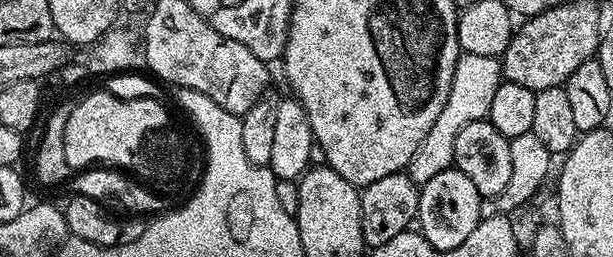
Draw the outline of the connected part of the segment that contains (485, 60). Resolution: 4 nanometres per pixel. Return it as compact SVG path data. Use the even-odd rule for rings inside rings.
M462 53L456 63L456 75L452 75L452 91L448 91L448 103L444 103L444 111L428 127L428 135L416 147L416 155L412 155L408 166L410 178L419 186L428 183L440 175L440 171L451 168L456 155L456 138L468 123L487 120L490 116L490 104L496 96L496 87L502 84L502 62L492 55L472 55Z

